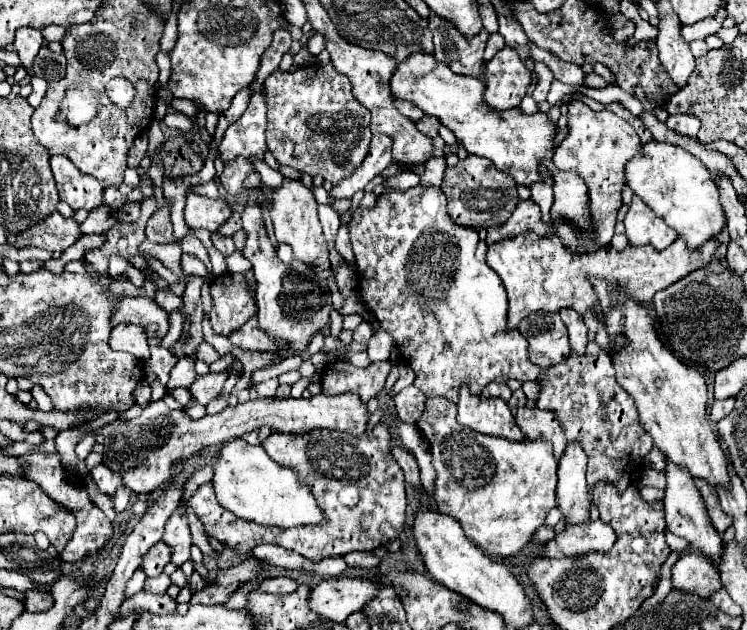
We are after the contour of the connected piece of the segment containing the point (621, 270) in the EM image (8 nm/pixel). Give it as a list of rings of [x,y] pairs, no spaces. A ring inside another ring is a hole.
[[[520,234],[518,238],[510,238],[510,242],[496,242],[488,246],[486,264],[502,278],[508,292],[508,326],[516,328],[524,316],[536,310],[558,312],[560,308],[574,308],[580,316],[588,312],[594,314],[596,306],[600,306],[594,286],[590,286],[590,278],[600,278],[606,282],[616,282],[616,292],[610,294],[612,302],[622,306],[628,298],[650,306],[650,300],[662,288],[678,282],[686,274],[696,268],[706,266],[716,250],[716,242],[706,242],[698,250],[686,250],[682,238],[678,238],[670,248],[658,252],[644,248],[624,248],[616,252],[614,248],[602,248],[594,254],[572,254],[566,250],[558,238],[546,236],[536,238],[536,234]]]

